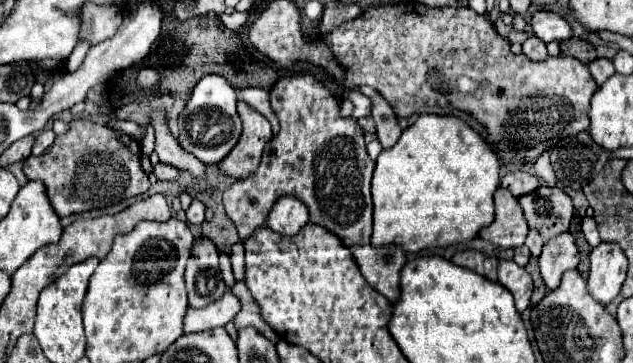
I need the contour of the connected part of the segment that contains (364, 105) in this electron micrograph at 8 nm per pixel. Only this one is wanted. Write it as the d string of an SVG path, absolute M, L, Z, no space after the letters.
M347 90L345 96L355 104L355 112L353 112L353 118L355 118L355 120L359 120L359 118L363 118L363 116L371 116L371 110L373 110L371 98L359 94L357 90Z

